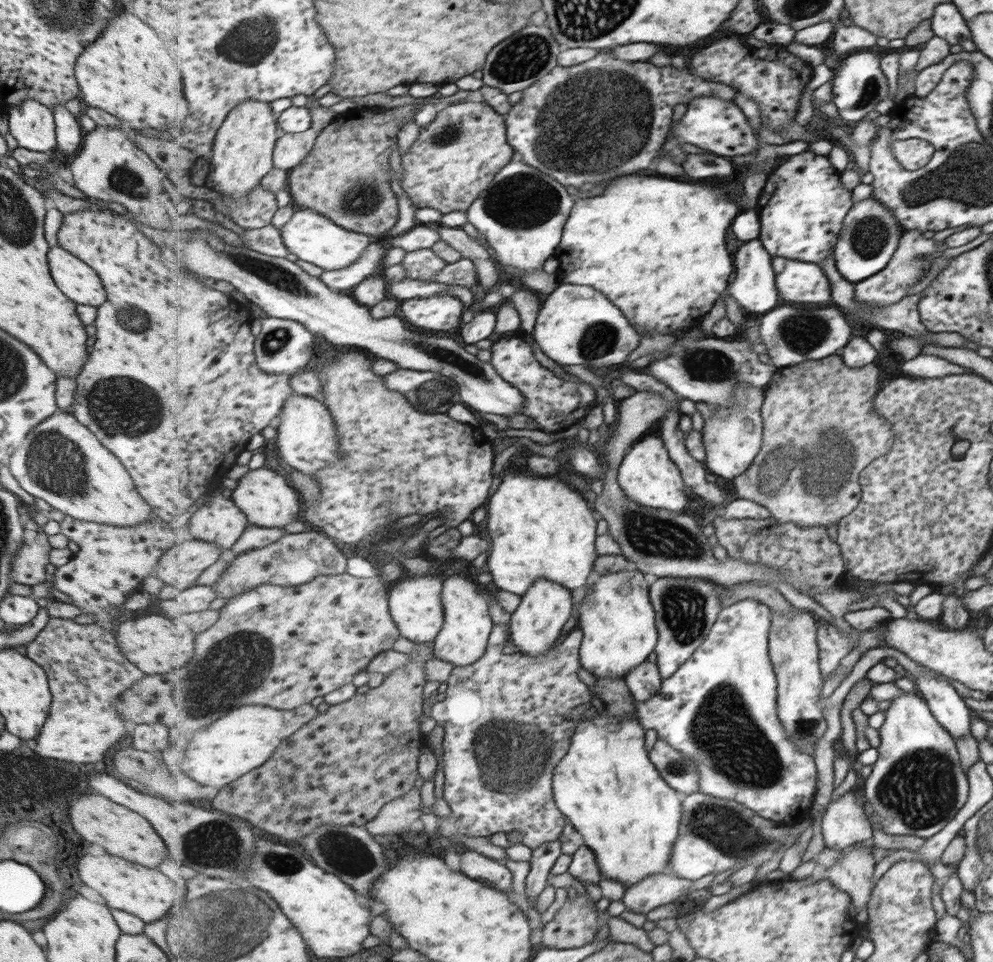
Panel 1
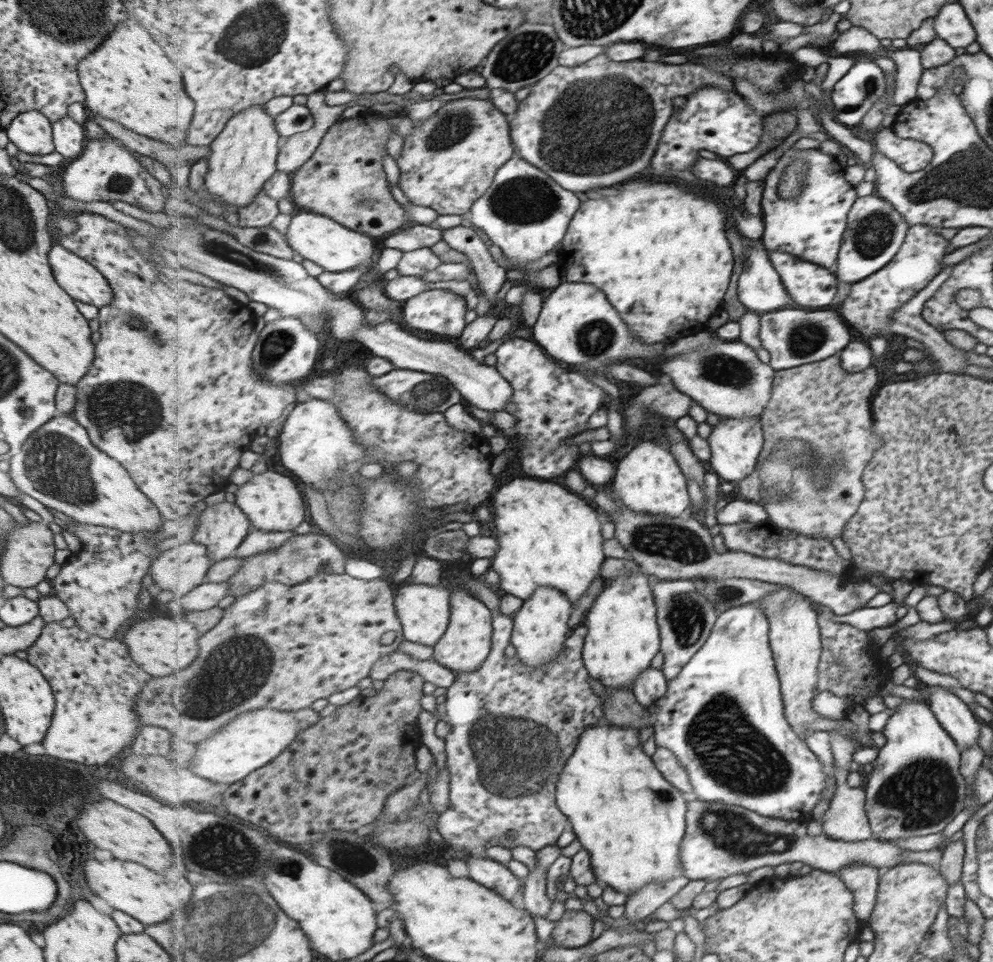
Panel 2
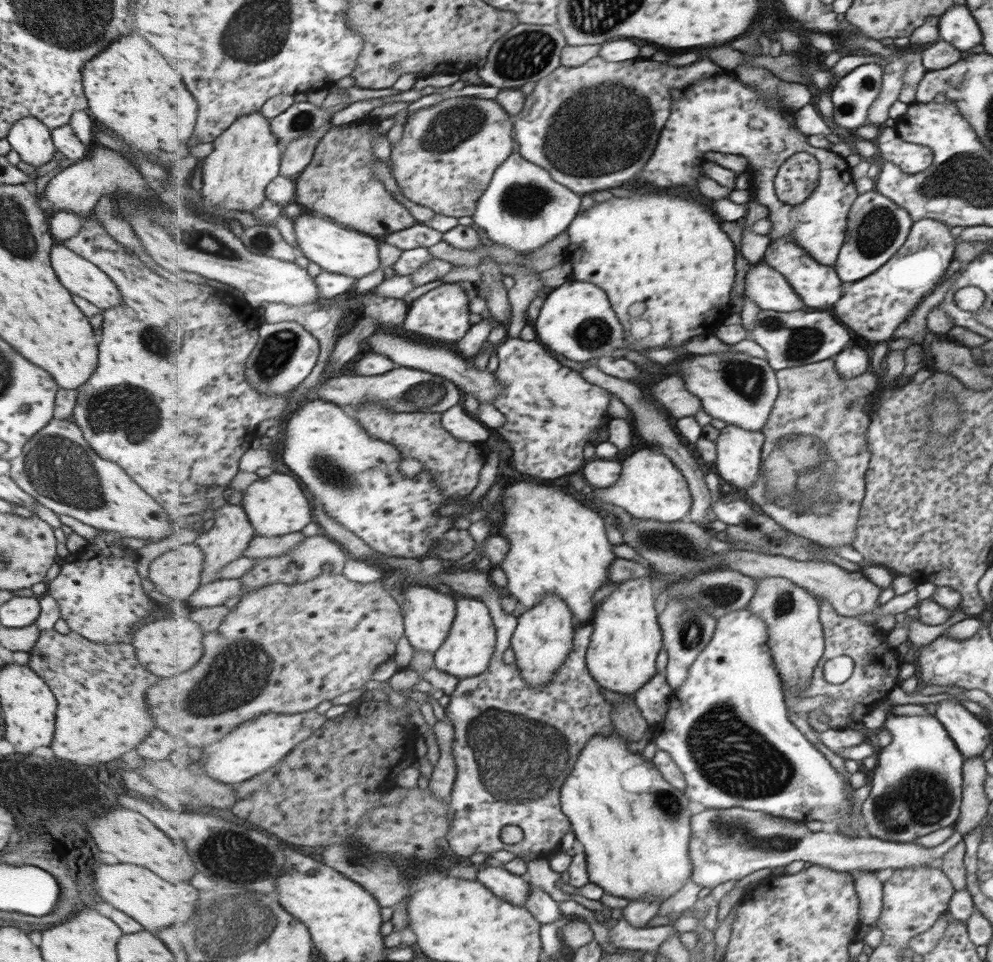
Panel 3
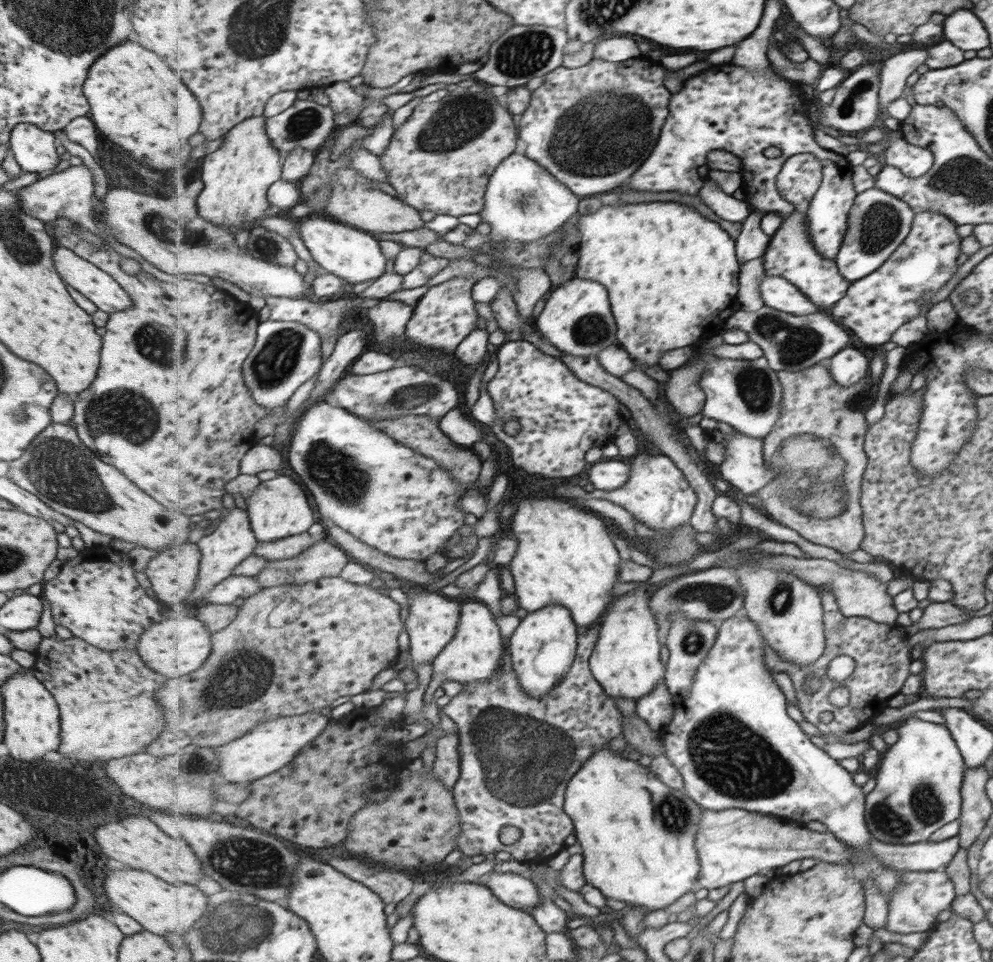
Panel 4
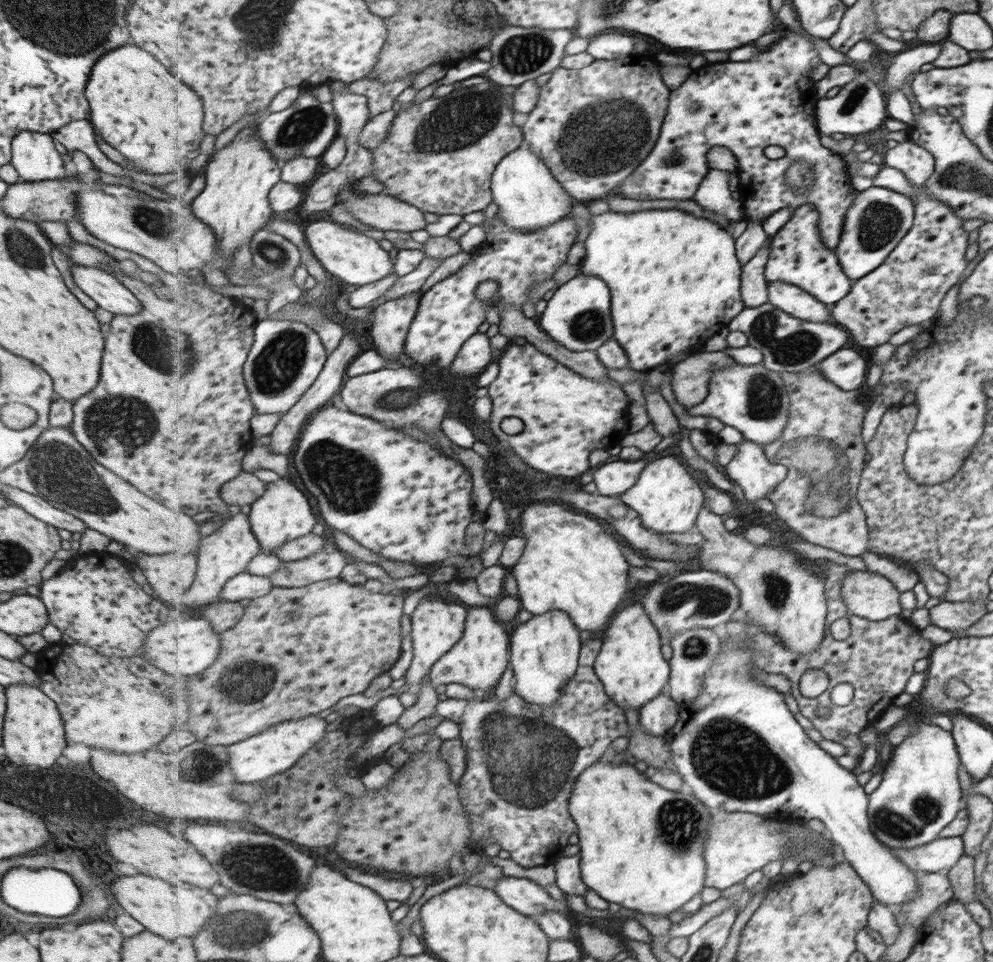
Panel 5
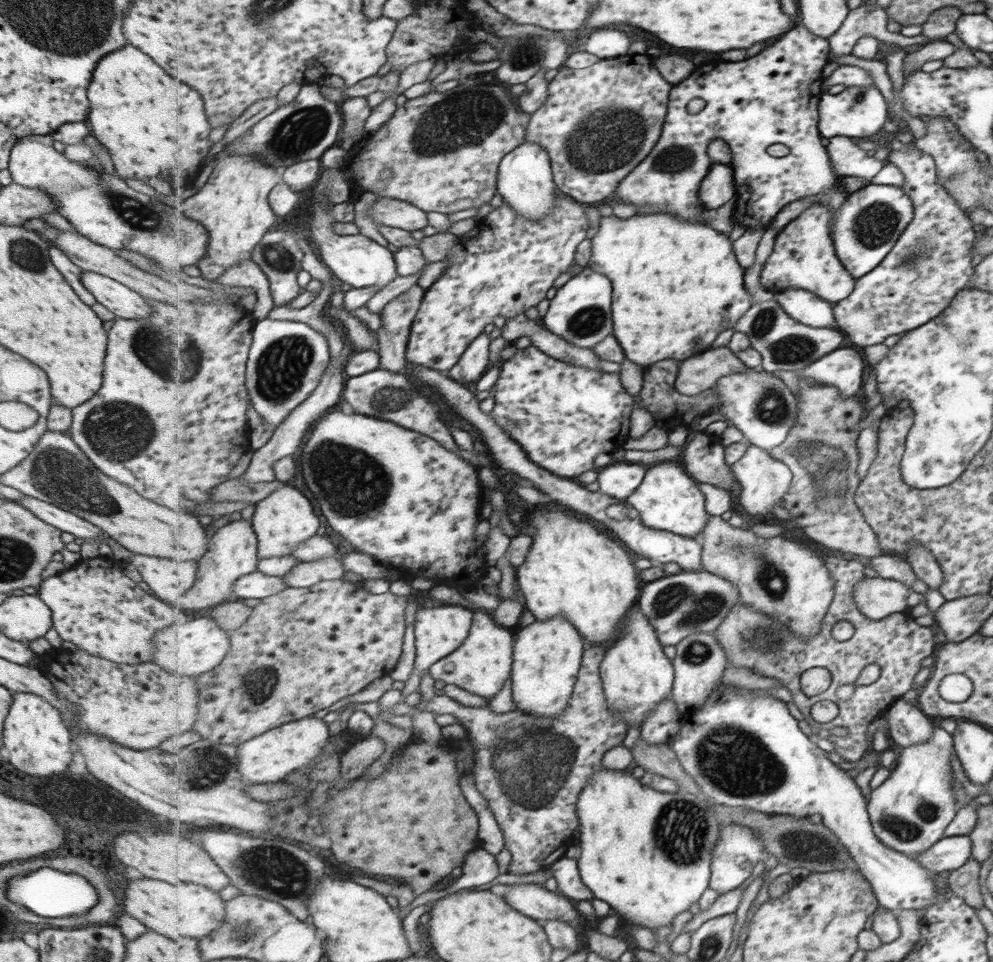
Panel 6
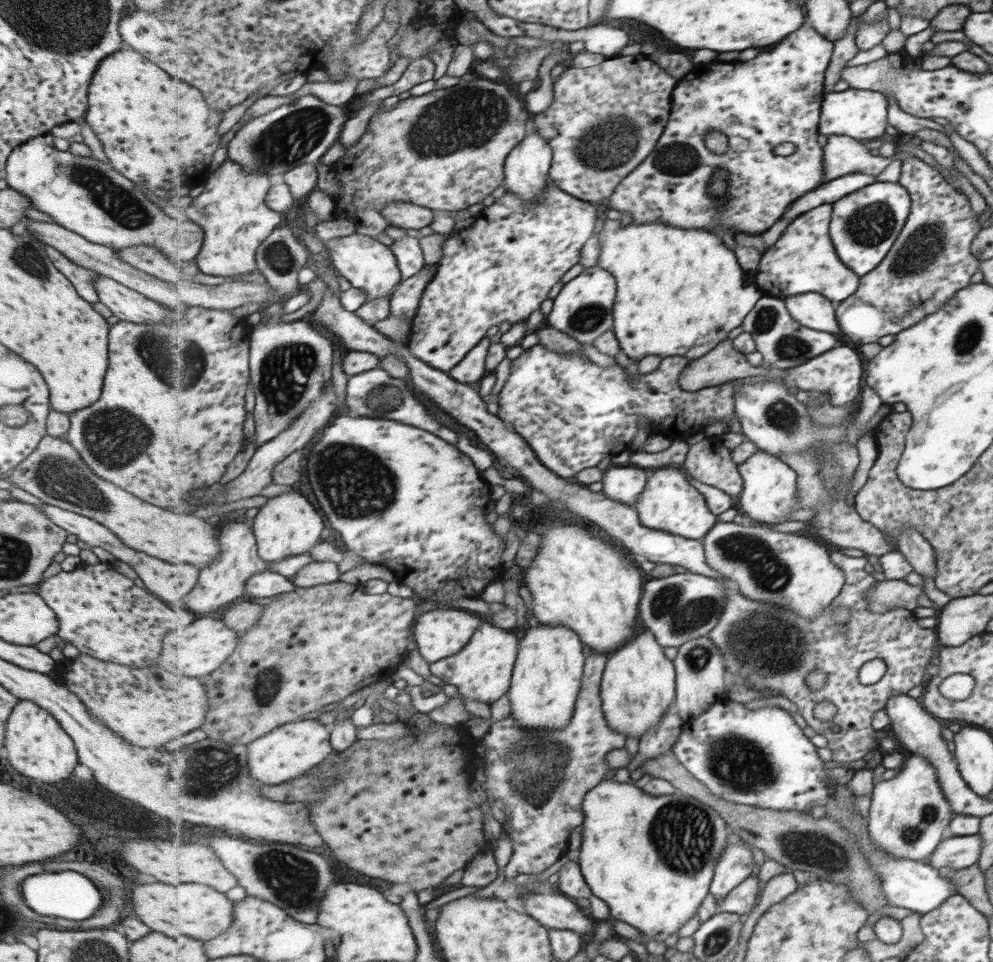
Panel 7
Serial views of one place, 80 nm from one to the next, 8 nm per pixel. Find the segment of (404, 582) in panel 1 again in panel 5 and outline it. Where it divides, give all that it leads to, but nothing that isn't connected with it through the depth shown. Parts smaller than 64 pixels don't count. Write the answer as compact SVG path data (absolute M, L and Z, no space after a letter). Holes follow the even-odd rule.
M435 595L433 600L422 599L409 618L412 658L404 674L404 683L410 686L410 691L414 691L421 682L421 678L431 670L431 666L462 639L465 626L467 626L468 606L459 601L447 603Z

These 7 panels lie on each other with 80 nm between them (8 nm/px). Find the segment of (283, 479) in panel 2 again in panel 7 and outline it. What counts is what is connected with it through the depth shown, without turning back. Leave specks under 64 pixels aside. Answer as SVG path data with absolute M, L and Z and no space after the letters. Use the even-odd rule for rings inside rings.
M288 492L280 494L259 508L259 512L253 519L254 532L258 540L258 552L263 560L277 562L285 560L287 556L307 554L309 549L323 541L323 530L327 528L323 516L317 512L317 508L301 494Z

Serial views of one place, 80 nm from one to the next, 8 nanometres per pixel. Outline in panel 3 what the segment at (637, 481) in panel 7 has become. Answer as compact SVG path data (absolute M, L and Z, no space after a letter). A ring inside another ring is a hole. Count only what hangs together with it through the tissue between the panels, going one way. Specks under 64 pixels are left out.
M594 458L587 461L580 473L594 489L601 490L615 486L623 474L623 468L618 460Z

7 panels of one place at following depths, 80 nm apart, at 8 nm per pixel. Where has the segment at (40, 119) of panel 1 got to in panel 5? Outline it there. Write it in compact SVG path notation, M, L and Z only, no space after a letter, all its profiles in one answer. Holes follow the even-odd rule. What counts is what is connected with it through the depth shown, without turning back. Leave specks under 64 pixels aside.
M17 132L10 142L9 163L17 171L19 182L62 179L74 173L62 164L59 155L50 134Z

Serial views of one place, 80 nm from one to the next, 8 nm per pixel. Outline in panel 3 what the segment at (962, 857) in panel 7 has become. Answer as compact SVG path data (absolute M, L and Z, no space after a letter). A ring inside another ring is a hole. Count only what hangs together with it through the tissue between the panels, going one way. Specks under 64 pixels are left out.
M706 807L693 814L693 834L689 857L693 861L693 878L703 888L739 881L763 868L786 867L791 862L804 861L833 871L902 869L907 867L938 866L943 854L962 840L954 831L941 845L934 848L917 847L912 843L887 842L868 836L847 838L840 833L811 832L803 821L775 817L765 812L741 807Z

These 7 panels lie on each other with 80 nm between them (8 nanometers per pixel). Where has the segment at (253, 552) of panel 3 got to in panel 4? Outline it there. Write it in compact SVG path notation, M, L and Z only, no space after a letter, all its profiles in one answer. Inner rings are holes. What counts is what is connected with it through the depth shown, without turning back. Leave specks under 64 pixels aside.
M307 532L300 535L288 536L287 539L277 539L271 543L260 541L256 548L256 555L269 561L293 558L318 543L322 536L313 536Z

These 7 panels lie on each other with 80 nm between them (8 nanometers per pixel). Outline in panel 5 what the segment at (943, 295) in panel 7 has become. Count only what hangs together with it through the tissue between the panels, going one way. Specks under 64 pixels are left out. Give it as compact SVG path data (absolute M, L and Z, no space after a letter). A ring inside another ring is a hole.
M906 141L895 144L882 157L884 166L901 169L918 192L923 192L922 186L934 170L932 153ZM920 199L915 204L915 221L913 228L909 227L909 236L897 243L897 252L881 263L877 272L868 272L869 276L852 281L851 290L833 306L832 317L848 330L853 342L859 346L879 346L889 340L889 337L904 326L930 322L936 313L939 303L953 284L959 282L961 272L965 270L965 250L967 250L967 231L961 230L963 220L959 218L946 204Z

